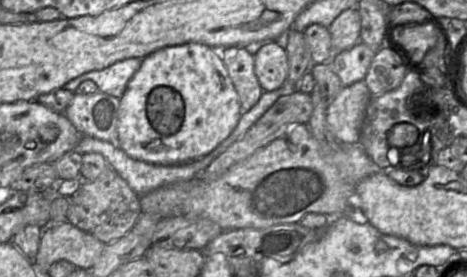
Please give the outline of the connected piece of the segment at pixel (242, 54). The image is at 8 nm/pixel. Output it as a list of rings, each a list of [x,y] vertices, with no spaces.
[[[228,47],[218,51],[238,93],[241,108],[248,111],[257,104],[263,93],[254,71],[252,49]]]

